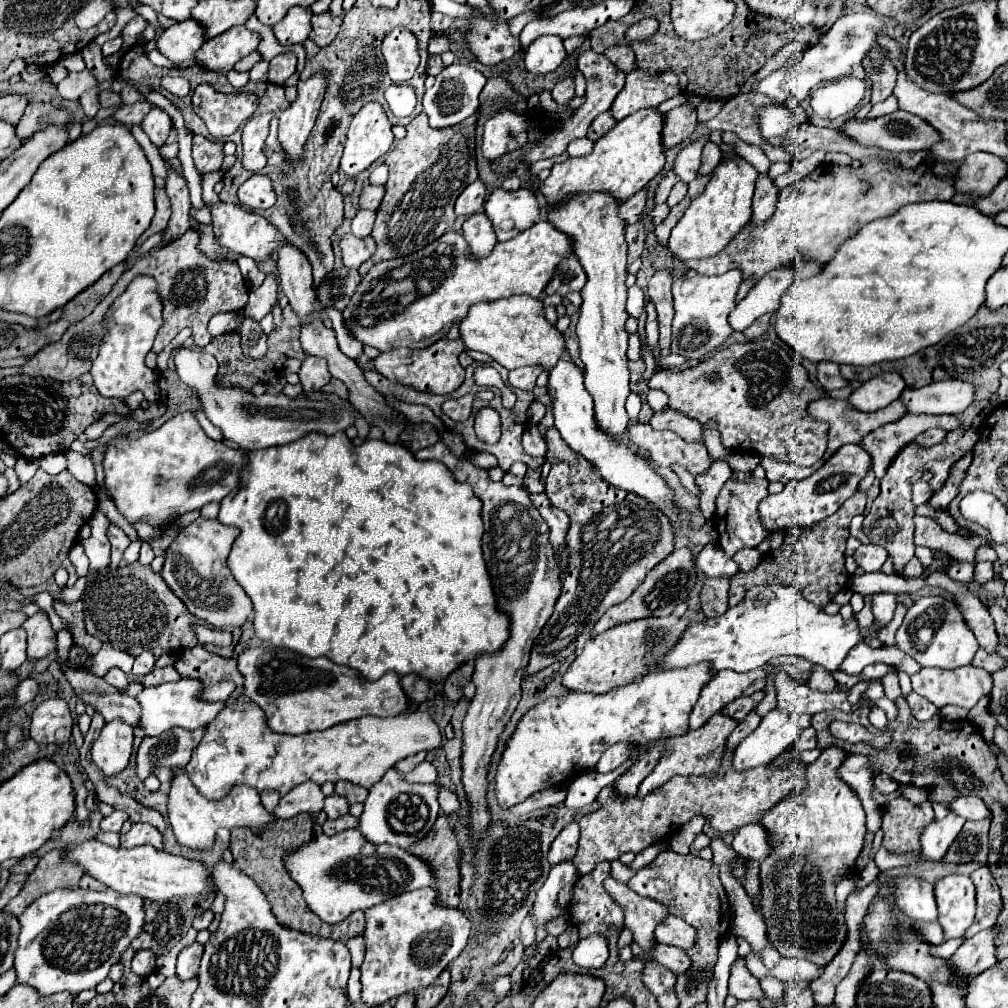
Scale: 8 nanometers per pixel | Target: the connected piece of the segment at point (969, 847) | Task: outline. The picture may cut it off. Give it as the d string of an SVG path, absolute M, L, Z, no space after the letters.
M990 819L966 821L960 835L956 837L956 841L950 845L948 853L944 855L944 861L952 861L952 863L968 863L968 861L986 863L988 853L990 853L988 827L990 827Z

